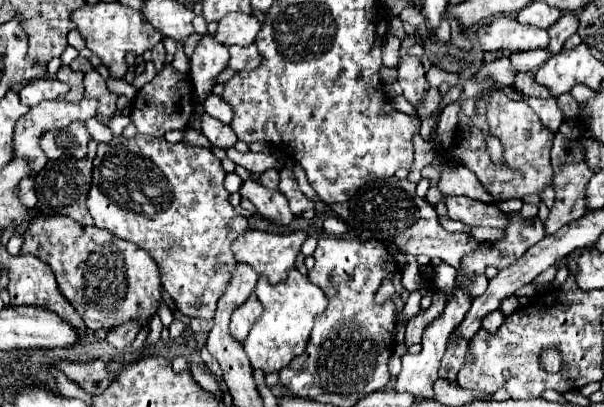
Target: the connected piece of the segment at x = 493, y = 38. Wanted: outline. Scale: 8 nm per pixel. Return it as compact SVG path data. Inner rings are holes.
M495 17L489 25L477 29L479 45L483 51L527 51L549 45L549 33L533 25L521 25L513 17Z

